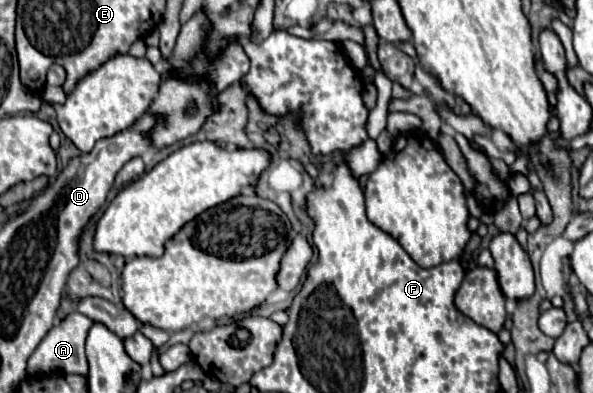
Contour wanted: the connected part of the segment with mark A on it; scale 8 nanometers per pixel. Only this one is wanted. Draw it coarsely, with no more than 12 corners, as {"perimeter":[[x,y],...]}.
{"perimeter":[[90,318],[54,326],[28,360],[28,372],[88,376]]}

